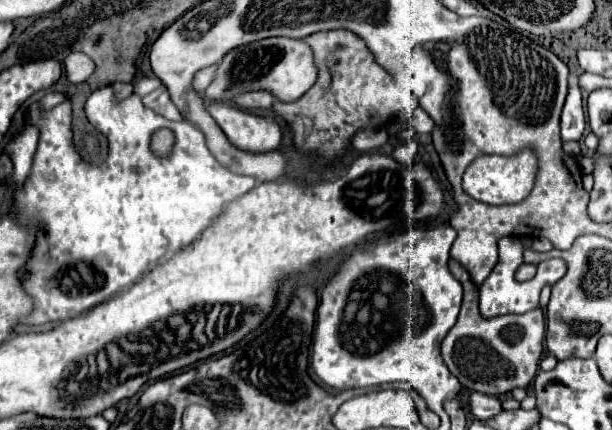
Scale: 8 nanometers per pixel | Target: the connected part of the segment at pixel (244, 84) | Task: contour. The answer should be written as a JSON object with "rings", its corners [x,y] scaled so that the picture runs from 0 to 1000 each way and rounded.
{"rings":[[[431,88],[392,112],[382,112],[366,130],[366,140],[356,149],[353,186],[337,205],[337,228],[343,233],[363,233],[376,237],[392,214],[408,209],[441,209],[451,228],[461,237],[474,237],[490,228],[497,214],[503,214],[520,181],[520,158],[513,144],[513,121],[497,93],[484,88]]]}

